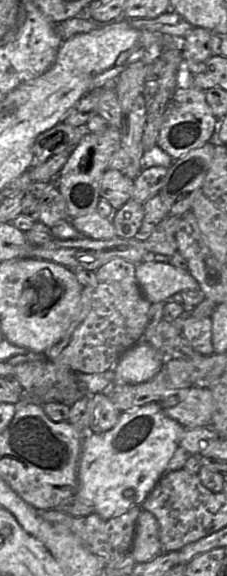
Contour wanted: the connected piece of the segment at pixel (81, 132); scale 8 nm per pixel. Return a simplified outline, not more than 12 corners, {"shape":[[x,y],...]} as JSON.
{"shape":[[63,121],[34,140],[33,165],[66,147],[75,147],[86,125]]}

